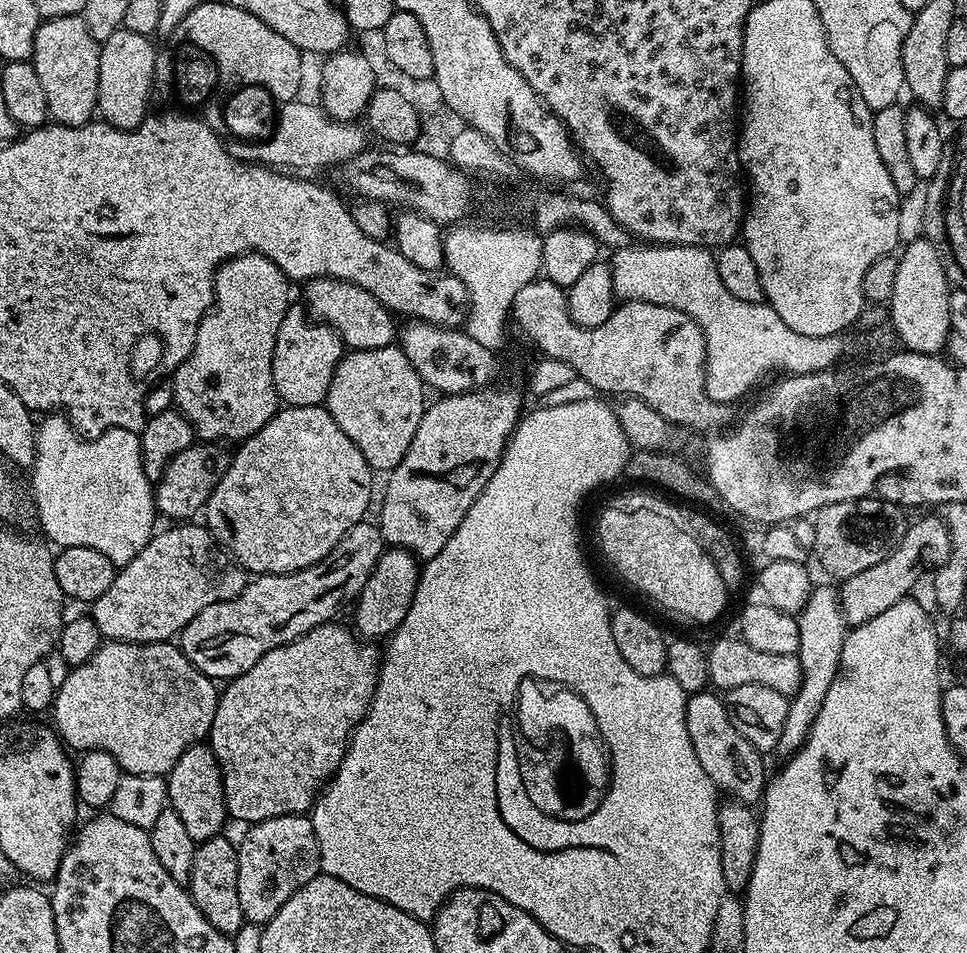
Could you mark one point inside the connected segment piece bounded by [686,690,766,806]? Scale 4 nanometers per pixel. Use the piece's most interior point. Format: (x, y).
(736, 767)

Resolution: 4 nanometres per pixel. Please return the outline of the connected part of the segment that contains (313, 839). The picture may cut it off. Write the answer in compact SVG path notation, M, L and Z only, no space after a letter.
M308 814L299 816L275 816L251 825L247 829L244 841L238 844L238 902L242 902L242 914L249 925L263 926L306 882L310 882L320 872L318 838L314 834L312 817Z

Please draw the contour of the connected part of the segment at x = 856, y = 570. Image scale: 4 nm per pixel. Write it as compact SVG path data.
M863 496L860 500L847 500L834 502L830 506L822 506L814 513L815 541L814 556L820 559L820 564L832 576L837 576L837 581L849 580L854 574L862 574L862 570L870 570L870 566L878 566L882 558L886 558L908 533L909 517L904 517L905 509L888 500L878 500L874 496Z

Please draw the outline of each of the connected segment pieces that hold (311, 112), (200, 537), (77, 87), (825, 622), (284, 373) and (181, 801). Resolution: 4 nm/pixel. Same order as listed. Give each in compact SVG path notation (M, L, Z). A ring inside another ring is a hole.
M294 99L279 105L278 119L270 137L255 142L233 139L232 144L227 145L227 150L245 164L263 164L277 170L328 168L331 164L343 166L369 147L369 133L358 125L347 120L335 120L319 103L307 104Z
M180 522L168 526L165 532L157 531L130 563L117 571L110 590L102 598L92 601L90 615L105 641L117 640L131 644L159 644L179 637L195 616L202 614L206 606L214 602L233 600L248 585L250 576L245 572L212 536L212 532L200 522Z
M83 15L44 20L34 38L31 64L38 70L46 94L49 117L57 124L82 126L93 123L98 109L98 62L101 41L86 30Z
M813 587L806 606L798 613L798 619L800 637L796 655L799 656L802 666L802 686L798 694L788 701L786 726L782 730L782 738L778 738L774 749L775 755L780 755L780 758L793 756L808 741L814 720L818 718L818 712L822 710L822 702L826 702L826 694L840 672L842 646L850 631L850 626L844 621L844 615L840 609L839 591L835 587Z
M289 306L274 342L272 373L277 396L290 408L323 405L328 399L334 370L345 351L344 341L336 329L309 318L303 307Z
M201 742L190 746L174 762L166 777L168 804L176 811L178 818L186 825L190 838L203 842L221 835L224 820L229 819L228 808L224 805L224 779L220 773L220 763L211 747Z

